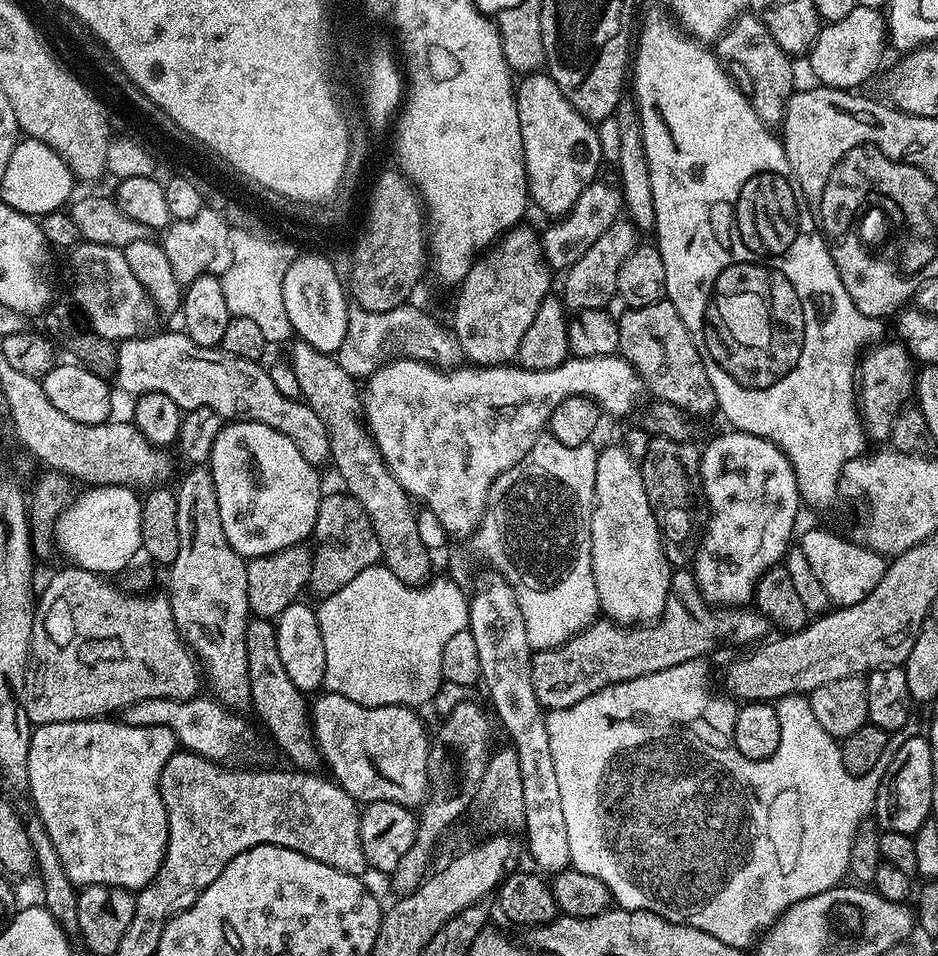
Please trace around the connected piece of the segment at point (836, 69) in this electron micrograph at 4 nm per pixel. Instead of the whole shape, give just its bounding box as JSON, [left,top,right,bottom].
[806,3,886,90]

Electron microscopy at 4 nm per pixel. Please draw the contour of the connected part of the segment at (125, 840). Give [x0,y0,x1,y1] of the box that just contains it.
[26,718,177,890]

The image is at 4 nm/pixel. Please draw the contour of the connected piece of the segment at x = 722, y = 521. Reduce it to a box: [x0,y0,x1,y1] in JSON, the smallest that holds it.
[694,430,802,606]

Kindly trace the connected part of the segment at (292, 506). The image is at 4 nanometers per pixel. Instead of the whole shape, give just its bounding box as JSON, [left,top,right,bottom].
[210,420,322,556]

